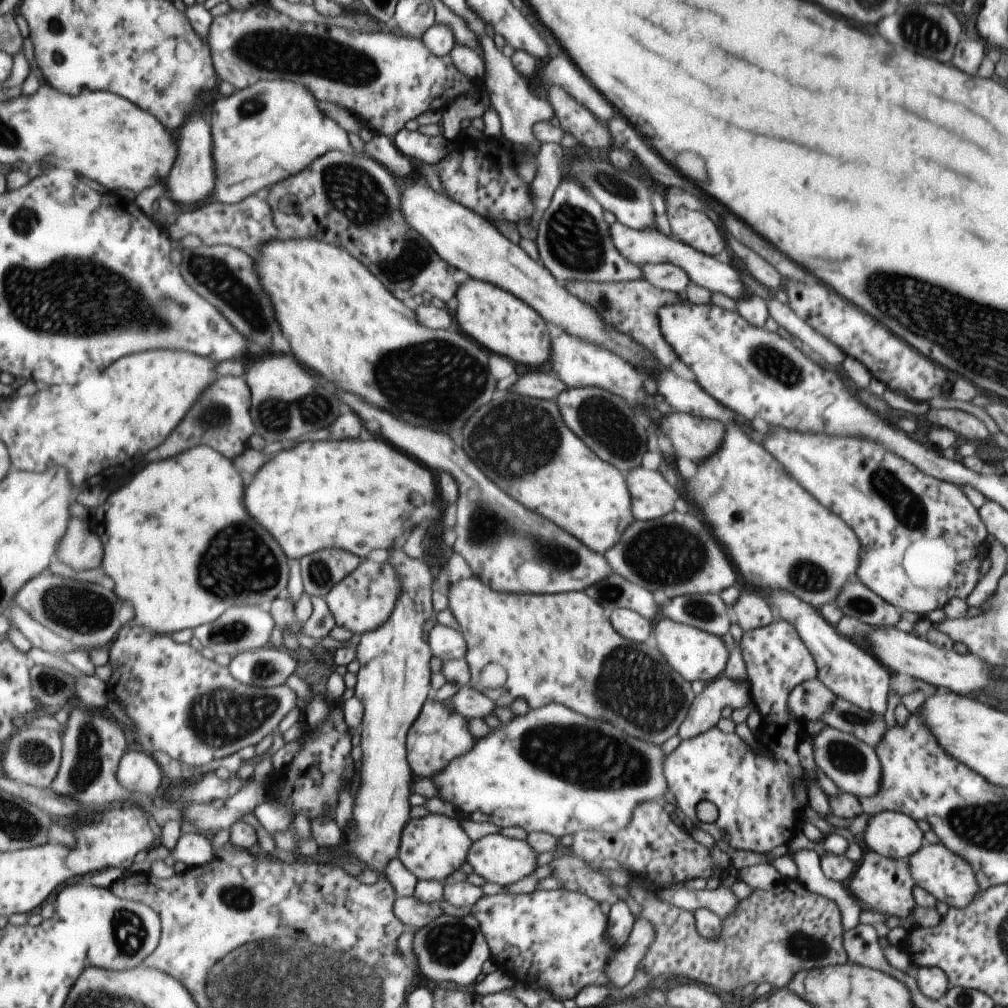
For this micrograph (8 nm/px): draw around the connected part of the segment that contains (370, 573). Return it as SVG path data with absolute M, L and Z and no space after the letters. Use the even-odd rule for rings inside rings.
M362 560L357 569L334 586L325 601L335 624L346 628L352 634L361 636L361 634L367 634L367 632L383 626L383 622L389 620L402 594L402 579L399 578L395 566L391 566L387 560L383 562Z

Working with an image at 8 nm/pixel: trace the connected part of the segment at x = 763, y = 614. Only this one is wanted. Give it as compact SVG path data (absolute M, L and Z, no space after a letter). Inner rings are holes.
M743 592L735 600L735 604L728 609L733 622L737 623L737 626L744 632L767 626L773 622L771 610L765 598L759 594Z

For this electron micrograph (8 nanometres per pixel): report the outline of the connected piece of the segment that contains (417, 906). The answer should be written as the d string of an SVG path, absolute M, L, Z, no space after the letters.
M396 897L393 904L393 912L399 922L405 926L411 926L414 930L419 930L425 924L441 915L440 902L423 904L419 900L411 897Z

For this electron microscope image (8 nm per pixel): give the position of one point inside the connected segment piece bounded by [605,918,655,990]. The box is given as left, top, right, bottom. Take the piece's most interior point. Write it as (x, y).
(620, 969)

